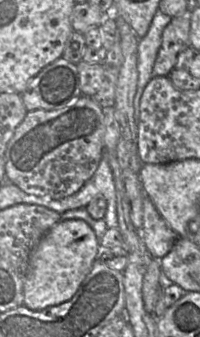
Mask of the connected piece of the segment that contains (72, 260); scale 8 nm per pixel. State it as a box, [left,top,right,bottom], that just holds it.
[23,220,99,310]

